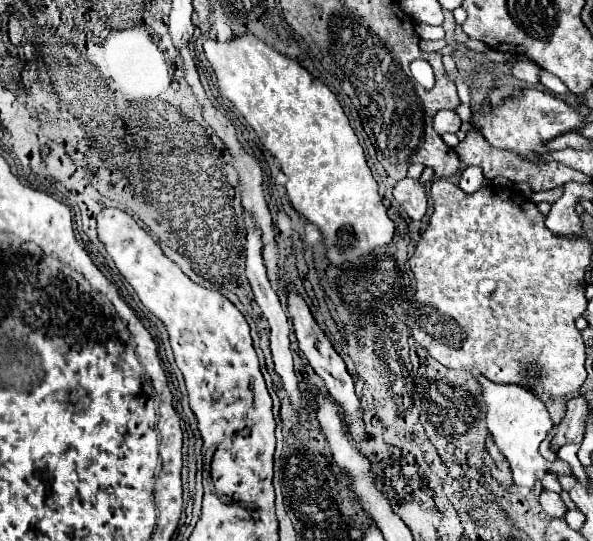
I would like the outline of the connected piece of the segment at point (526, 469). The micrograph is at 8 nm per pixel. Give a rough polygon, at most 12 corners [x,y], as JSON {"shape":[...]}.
{"shape":[[482,387],[488,429],[512,465],[516,485],[532,489],[540,470],[564,475],[562,459],[538,451],[552,429],[530,389]]}

